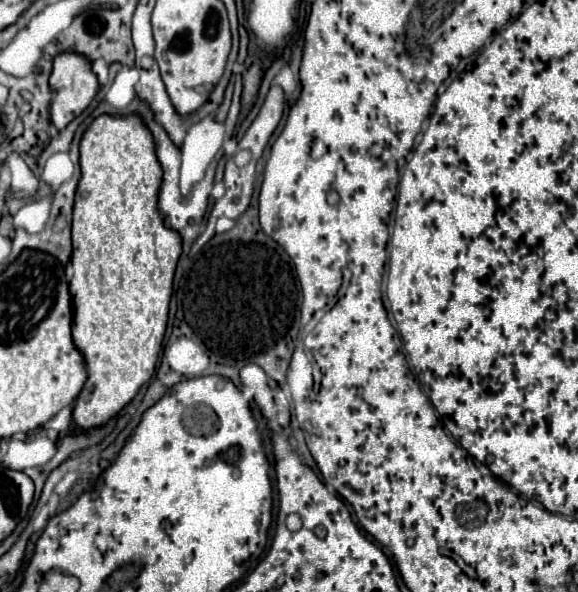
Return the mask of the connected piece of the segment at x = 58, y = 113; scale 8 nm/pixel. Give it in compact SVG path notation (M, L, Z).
M65 51L63 55L55 55L53 59L53 71L49 75L49 87L53 91L51 97L51 107L49 107L49 117L51 123L57 129L65 129L67 123L77 117L95 97L99 89L99 81L91 69L91 61L83 59L83 55L75 55L75 51Z

